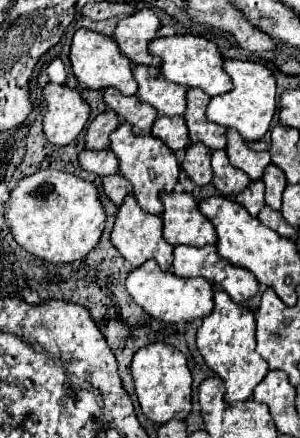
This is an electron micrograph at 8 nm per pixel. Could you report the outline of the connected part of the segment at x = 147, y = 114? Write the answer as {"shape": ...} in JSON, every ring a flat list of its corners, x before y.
{"shape":[[107,88,103,100,109,110,119,114,121,122,129,122,133,126,133,134,151,134,151,126,157,118,151,106,141,104,135,96,123,96,115,88]]}

